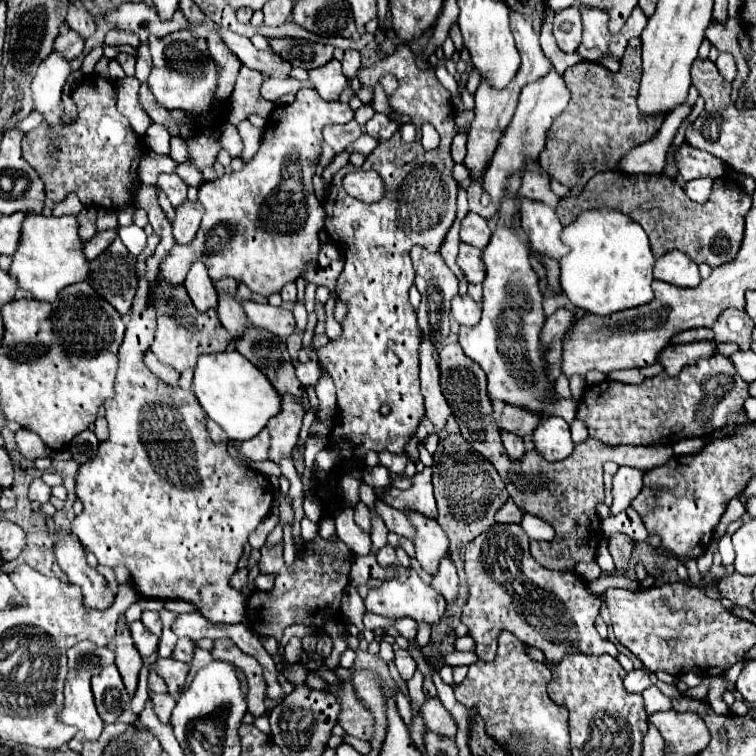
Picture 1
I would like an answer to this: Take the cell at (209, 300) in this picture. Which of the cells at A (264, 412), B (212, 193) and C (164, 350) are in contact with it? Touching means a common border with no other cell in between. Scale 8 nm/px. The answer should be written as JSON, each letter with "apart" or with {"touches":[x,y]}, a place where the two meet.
{"A":"apart","B":{"touches":[205,268]},"C":{"touches":[193,304]}}

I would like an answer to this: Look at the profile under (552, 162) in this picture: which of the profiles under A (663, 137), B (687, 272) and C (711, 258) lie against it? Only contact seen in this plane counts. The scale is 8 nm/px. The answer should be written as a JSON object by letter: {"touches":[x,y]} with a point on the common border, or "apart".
{"A":{"touches":[639,144]},"B":"apart","C":{"touches":[596,174]}}

